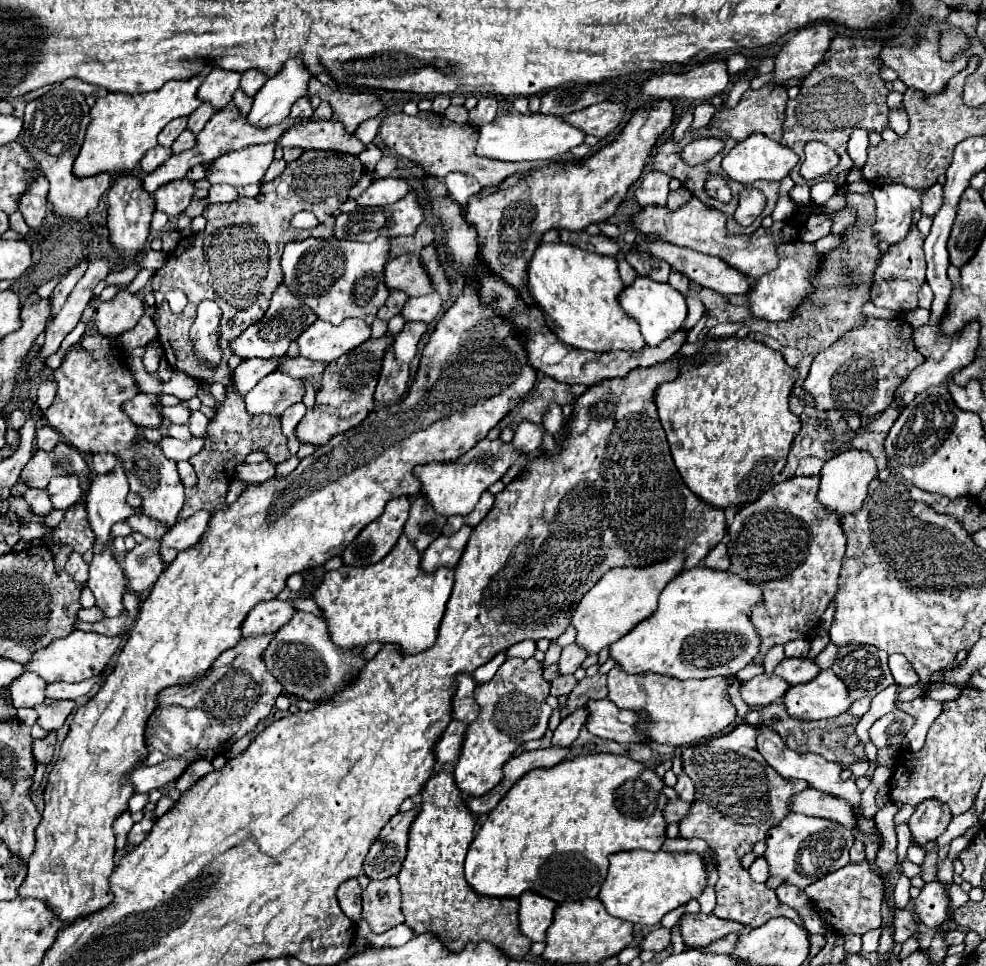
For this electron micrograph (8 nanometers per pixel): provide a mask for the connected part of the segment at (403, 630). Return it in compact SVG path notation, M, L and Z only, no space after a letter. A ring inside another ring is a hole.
M402 534L396 546L388 552L386 558L372 566L364 568L352 568L342 566L332 572L324 572L318 578L316 590L312 594L314 602L322 610L322 618L328 624L330 640L340 648L362 648L370 642L382 642L382 644L394 644L398 646L400 654L418 654L426 648L430 648L438 638L438 626L444 614L444 606L450 598L454 584L454 570L440 568L434 574L424 574L420 570L420 552L412 548L408 538Z

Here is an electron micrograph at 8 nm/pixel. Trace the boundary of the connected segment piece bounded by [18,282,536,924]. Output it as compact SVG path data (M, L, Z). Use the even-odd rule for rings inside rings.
M468 282L464 286L464 292L460 294L460 298L454 302L454 306L448 308L442 314L442 318L438 320L436 330L432 332L432 336L430 336L424 352L422 352L418 374L416 374L416 378L414 378L414 382L412 382L406 398L400 404L392 404L392 406L384 406L380 410L374 410L360 426L356 426L356 428L352 428L348 432L342 432L342 434L334 436L328 444L316 448L314 454L302 458L300 464L298 464L298 468L294 472L290 472L288 476L284 476L284 478L276 478L274 476L274 478L262 482L262 484L248 484L246 490L242 492L242 496L234 504L224 506L218 512L214 512L212 518L210 518L210 522L208 522L208 528L204 532L204 538L192 550L184 550L184 554L178 554L176 560L172 564L168 564L168 568L164 570L164 574L152 586L148 598L142 602L140 616L138 616L134 628L130 630L128 642L124 644L122 652L118 654L118 660L114 664L114 670L106 676L100 692L94 698L90 698L84 706L80 706L76 710L74 720L70 724L70 732L68 732L66 740L60 746L60 756L58 756L56 764L52 766L52 770L48 774L48 782L46 782L46 790L44 790L44 804L46 804L46 808L44 808L42 820L40 820L40 824L36 828L36 848L34 848L32 856L28 858L28 874L26 874L26 880L22 882L22 886L18 888L18 896L20 898L46 898L46 906L58 916L58 920L62 924L72 924L74 920L78 920L82 916L88 916L92 912L98 912L98 910L106 908L114 900L114 894L110 892L110 884L108 884L108 876L114 870L114 850L116 850L116 846L114 846L114 834L112 834L112 818L116 818L116 814L122 814L124 810L128 810L128 800L134 794L132 784L128 782L128 776L130 776L132 768L136 768L138 764L142 764L142 760L148 756L148 750L144 746L144 728L146 728L148 716L156 708L156 694L160 690L172 686L172 684L188 684L194 678L202 676L224 650L228 650L228 648L232 648L232 646L238 644L238 640L240 640L240 624L246 618L246 614L258 602L274 600L286 588L286 580L288 580L290 574L304 572L304 570L310 570L310 568L318 568L328 558L340 556L344 552L344 548L358 536L358 532L366 524L370 524L372 520L376 520L384 512L384 506L386 506L388 500L392 500L396 496L410 496L410 494L416 496L418 490L420 490L420 482L416 482L412 478L412 468L416 464L428 464L432 460L456 460L458 454L468 452L472 446L476 446L478 440L486 438L486 434L532 390L534 382L536 382L536 370L528 364L526 354L524 354L524 348L520 346L520 342L516 338L516 332L512 332L510 324L504 324L504 320L494 310L480 306L478 296L476 296L476 290L474 290L474 284Z

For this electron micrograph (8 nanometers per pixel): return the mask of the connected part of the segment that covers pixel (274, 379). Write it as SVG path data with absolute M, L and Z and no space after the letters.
M270 372L244 396L244 402L248 414L282 416L288 406L302 402L302 396L302 380L292 380L280 372Z

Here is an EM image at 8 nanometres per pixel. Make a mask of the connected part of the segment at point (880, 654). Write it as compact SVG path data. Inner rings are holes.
M828 644L816 658L814 662L820 668L832 668L834 674L846 684L848 688L848 696L852 702L862 700L862 698L874 698L878 692L882 692L884 688L896 684L890 666L888 666L888 654L884 650L878 650L874 646L856 646L856 644L848 644L848 646L834 646Z

